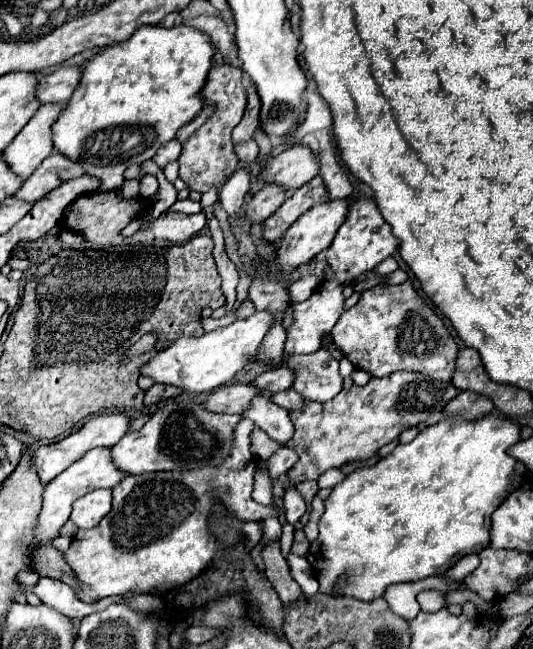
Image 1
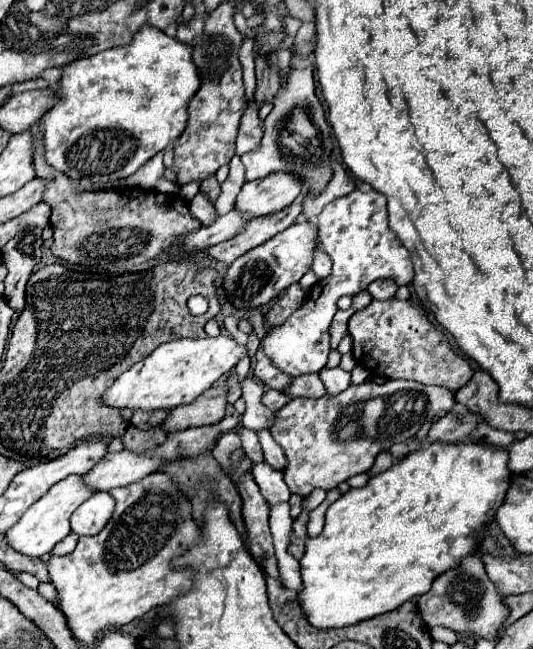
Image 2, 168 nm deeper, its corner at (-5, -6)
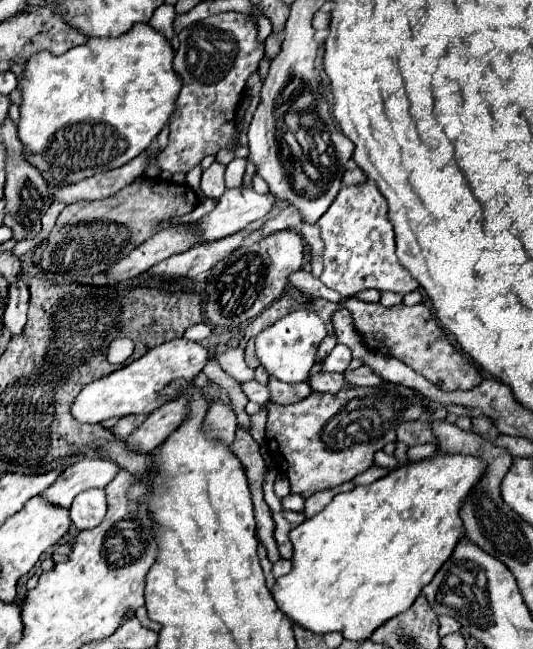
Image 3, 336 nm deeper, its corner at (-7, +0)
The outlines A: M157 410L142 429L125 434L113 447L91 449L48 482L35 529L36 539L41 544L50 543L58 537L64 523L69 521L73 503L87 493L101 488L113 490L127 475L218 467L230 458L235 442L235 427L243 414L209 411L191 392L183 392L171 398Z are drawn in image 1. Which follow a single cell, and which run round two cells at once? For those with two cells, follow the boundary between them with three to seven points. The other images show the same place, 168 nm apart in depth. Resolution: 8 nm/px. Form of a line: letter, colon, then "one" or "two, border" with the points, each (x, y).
A: two, border (112, 447), (112, 461), (127, 474)

